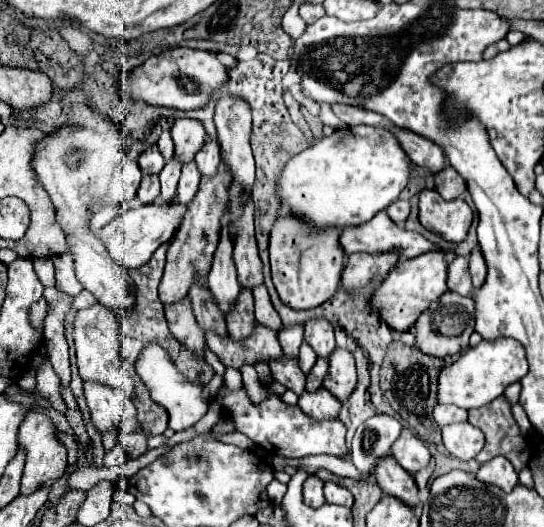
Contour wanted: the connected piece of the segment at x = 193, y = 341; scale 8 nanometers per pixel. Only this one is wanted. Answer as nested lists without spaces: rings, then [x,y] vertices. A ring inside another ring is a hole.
[[[185,295],[183,299],[179,299],[171,305],[165,305],[165,319],[167,319],[169,331],[175,335],[175,339],[179,339],[187,347],[191,347],[191,351],[203,353],[205,333],[193,315],[189,295]]]

